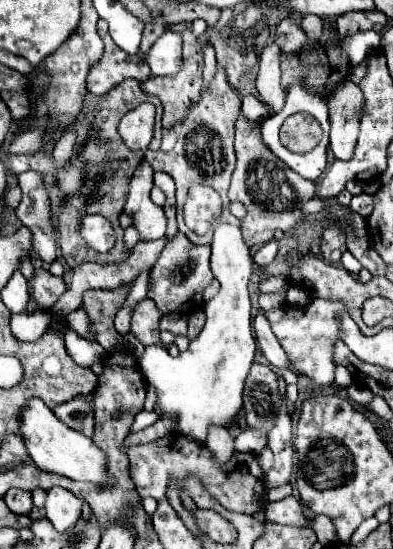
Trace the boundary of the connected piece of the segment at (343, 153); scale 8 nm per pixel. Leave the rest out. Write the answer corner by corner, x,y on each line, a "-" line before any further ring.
344,80
338,84
332,94
328,94
328,108
330,108
330,148
338,160
348,160
354,152
356,138
358,138
358,108
362,106
362,92
360,88

